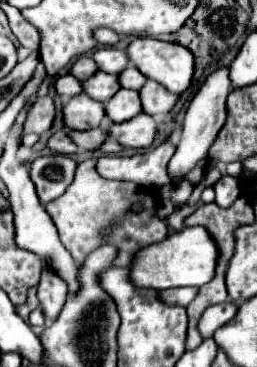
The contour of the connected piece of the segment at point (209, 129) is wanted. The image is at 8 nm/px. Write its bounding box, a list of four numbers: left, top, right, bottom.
[169,66,231,182]

